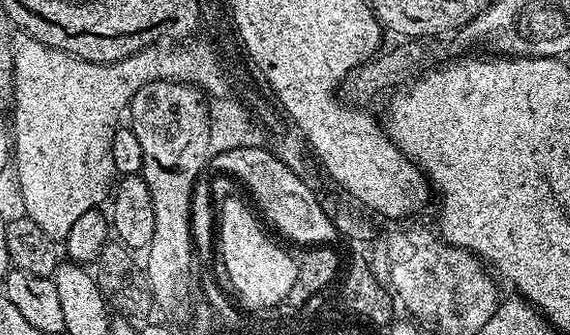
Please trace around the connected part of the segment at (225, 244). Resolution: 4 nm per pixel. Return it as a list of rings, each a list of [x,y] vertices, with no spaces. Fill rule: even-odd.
[[[228,197],[224,202],[219,202],[218,254],[224,260],[224,273],[228,276],[229,283],[236,288],[237,295],[249,305],[248,309],[272,311],[287,302],[290,287],[294,287],[296,257],[288,254],[278,242],[268,238],[267,231],[260,226],[261,218],[253,212],[249,202],[245,201]]]

